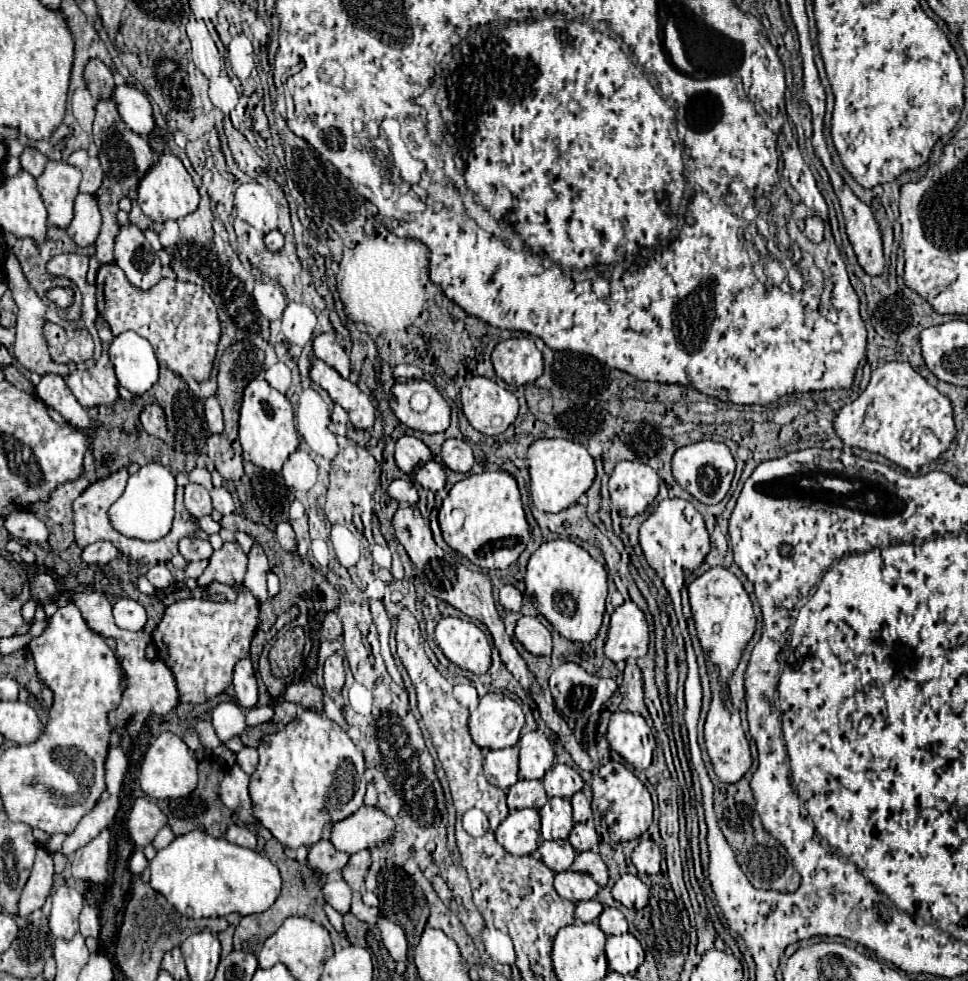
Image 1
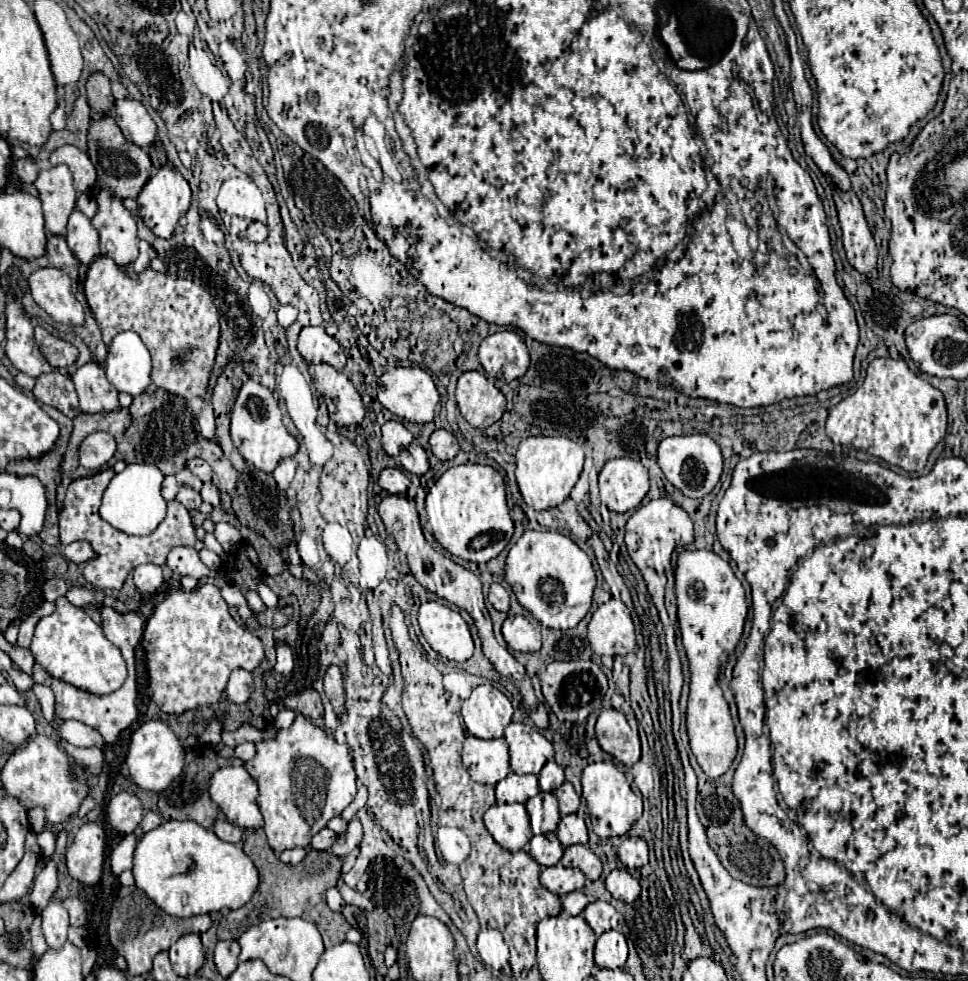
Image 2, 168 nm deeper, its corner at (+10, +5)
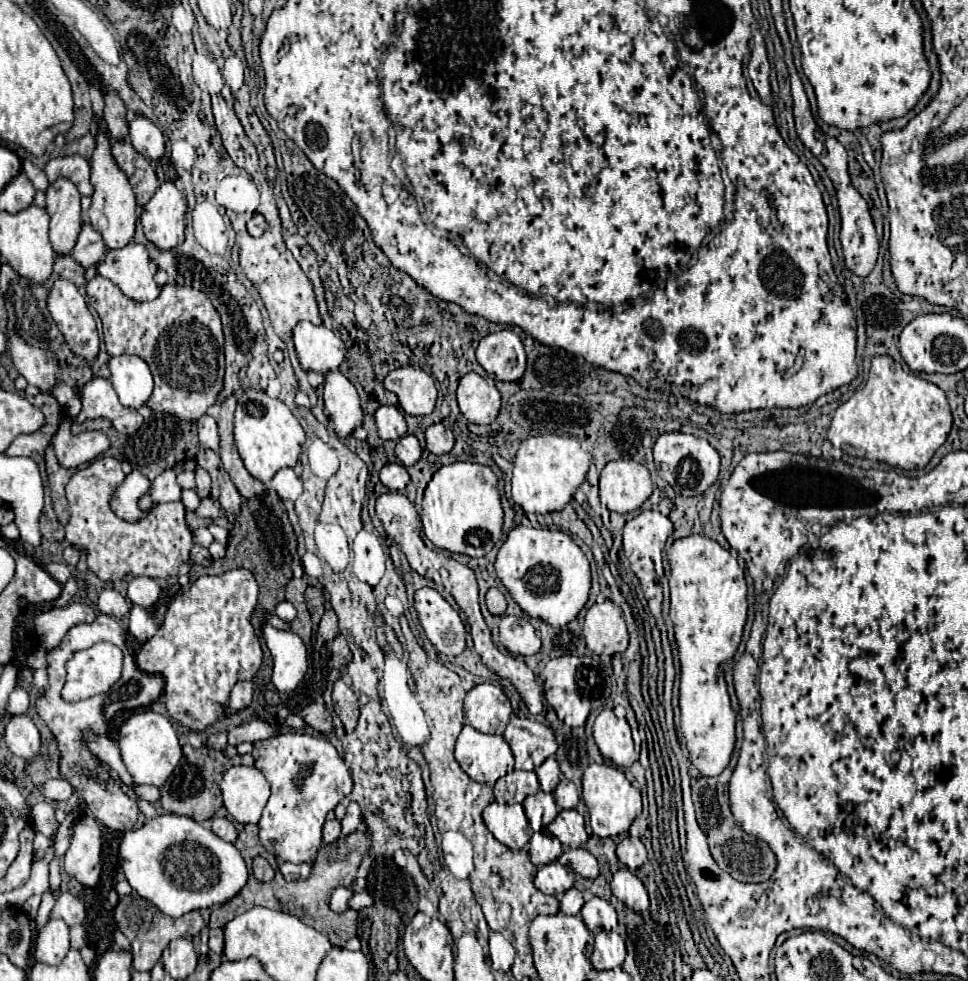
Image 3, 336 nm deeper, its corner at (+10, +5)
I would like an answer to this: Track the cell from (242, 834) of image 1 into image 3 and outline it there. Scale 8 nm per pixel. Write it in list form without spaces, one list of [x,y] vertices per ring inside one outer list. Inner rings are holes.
[[[214,817],[212,823],[210,823],[210,829],[212,829],[220,839],[230,841],[230,843],[234,843],[236,837],[238,837],[234,823],[232,823],[230,819],[226,819],[226,817]]]

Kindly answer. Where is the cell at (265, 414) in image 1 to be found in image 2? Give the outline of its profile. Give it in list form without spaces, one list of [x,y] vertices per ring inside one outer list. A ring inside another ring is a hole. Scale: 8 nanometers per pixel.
[[[252,379],[244,381],[244,385],[236,397],[236,403],[232,409],[230,433],[232,433],[232,441],[236,443],[240,455],[244,457],[244,461],[264,473],[272,473],[274,467],[284,457],[290,457],[298,451],[296,439],[282,425],[282,413],[274,399],[274,393]]]

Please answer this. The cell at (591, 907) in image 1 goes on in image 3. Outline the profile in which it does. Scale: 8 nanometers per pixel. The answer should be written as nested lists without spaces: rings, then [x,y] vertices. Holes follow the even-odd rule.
[[[572,887],[564,895],[560,895],[560,911],[566,915],[578,915],[582,905],[584,905],[584,897],[576,887]]]

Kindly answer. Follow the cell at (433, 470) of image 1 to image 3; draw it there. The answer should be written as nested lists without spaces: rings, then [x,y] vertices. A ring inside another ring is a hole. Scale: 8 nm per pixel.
[[[404,435],[404,437],[396,439],[396,449],[394,451],[396,451],[396,457],[406,467],[414,465],[422,455],[422,447],[420,447],[420,443],[418,443],[418,439],[414,435]]]

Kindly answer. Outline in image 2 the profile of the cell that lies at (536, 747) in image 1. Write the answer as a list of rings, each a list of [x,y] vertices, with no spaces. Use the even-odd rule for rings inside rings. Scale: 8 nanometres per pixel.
[[[510,723],[504,739],[510,747],[510,769],[518,775],[538,773],[554,757],[552,743],[526,723]]]

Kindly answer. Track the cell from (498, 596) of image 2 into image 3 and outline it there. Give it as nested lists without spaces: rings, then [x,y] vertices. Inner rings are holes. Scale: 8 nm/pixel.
[[[496,587],[488,589],[486,605],[488,605],[488,611],[492,615],[504,615],[504,611],[506,611],[506,599],[504,599],[504,595]]]

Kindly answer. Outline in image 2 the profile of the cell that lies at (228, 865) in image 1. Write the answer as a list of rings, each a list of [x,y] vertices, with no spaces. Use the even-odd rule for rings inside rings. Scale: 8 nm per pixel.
[[[166,821],[146,833],[142,841],[138,841],[132,871],[136,887],[140,887],[162,911],[168,911],[168,915],[174,917],[192,917],[222,909],[238,909],[252,899],[260,885],[258,869],[240,845],[218,839],[212,829],[204,829],[194,821]]]

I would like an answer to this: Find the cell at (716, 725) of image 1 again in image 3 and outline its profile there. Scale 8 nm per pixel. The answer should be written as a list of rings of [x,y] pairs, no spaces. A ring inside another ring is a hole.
[[[688,535],[676,539],[668,551],[670,561],[670,619],[674,623],[678,655],[680,655],[680,729],[686,739],[686,747],[690,753],[692,765],[708,777],[720,775],[730,763],[736,735],[734,721],[736,713],[730,707],[730,697],[724,681],[724,667],[732,661],[738,643],[742,639],[744,623],[746,623],[746,581],[744,571],[738,567],[738,561],[714,539],[706,535]]]

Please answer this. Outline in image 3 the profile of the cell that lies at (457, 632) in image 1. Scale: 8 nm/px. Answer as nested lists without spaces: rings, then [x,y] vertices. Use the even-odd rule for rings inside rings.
[[[420,587],[414,593],[414,607],[422,619],[428,641],[444,655],[460,655],[466,647],[466,629],[458,611],[432,587]]]

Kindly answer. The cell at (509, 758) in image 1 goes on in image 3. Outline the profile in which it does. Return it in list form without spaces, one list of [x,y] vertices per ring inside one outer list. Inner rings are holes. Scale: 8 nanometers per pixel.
[[[464,725],[460,731],[454,757],[470,779],[490,787],[514,769],[510,745],[500,735],[480,733],[472,725]]]

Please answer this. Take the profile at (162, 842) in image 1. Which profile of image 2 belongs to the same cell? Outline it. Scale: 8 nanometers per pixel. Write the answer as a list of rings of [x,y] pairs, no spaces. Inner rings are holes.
[[[148,811],[146,815],[144,815],[144,819],[142,819],[142,823],[140,823],[140,827],[148,833],[148,831],[152,831],[152,829],[156,829],[156,827],[160,827],[162,825],[162,819],[160,819],[160,815],[158,813],[152,813],[152,811]]]

